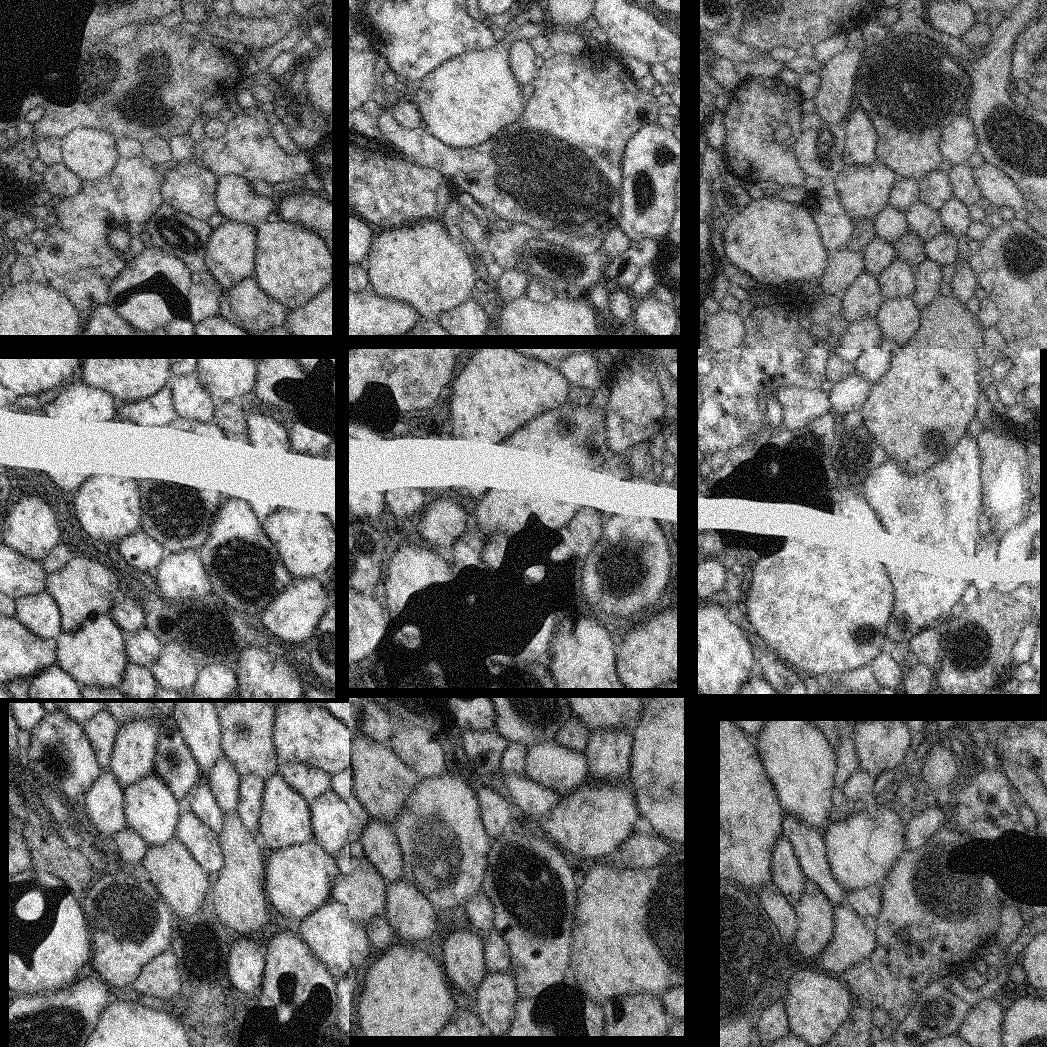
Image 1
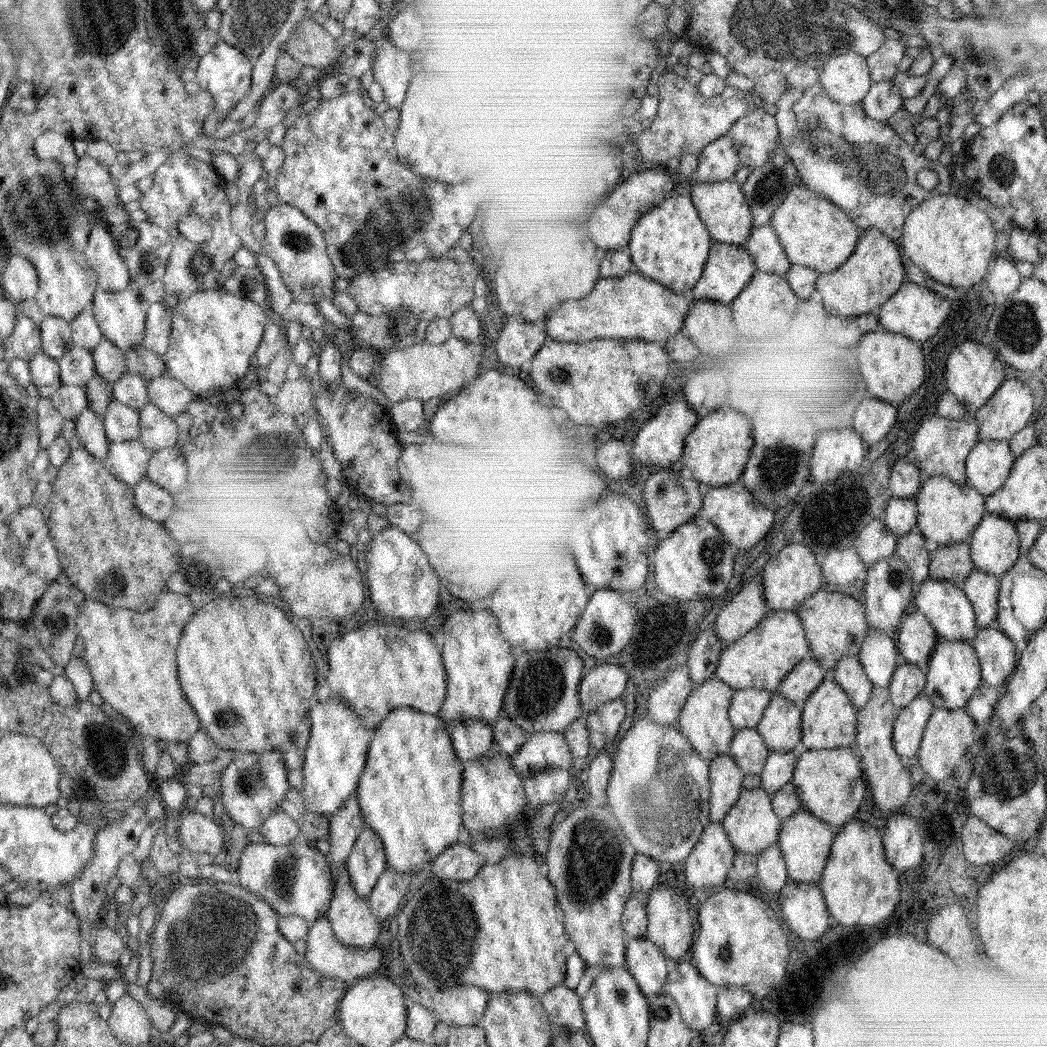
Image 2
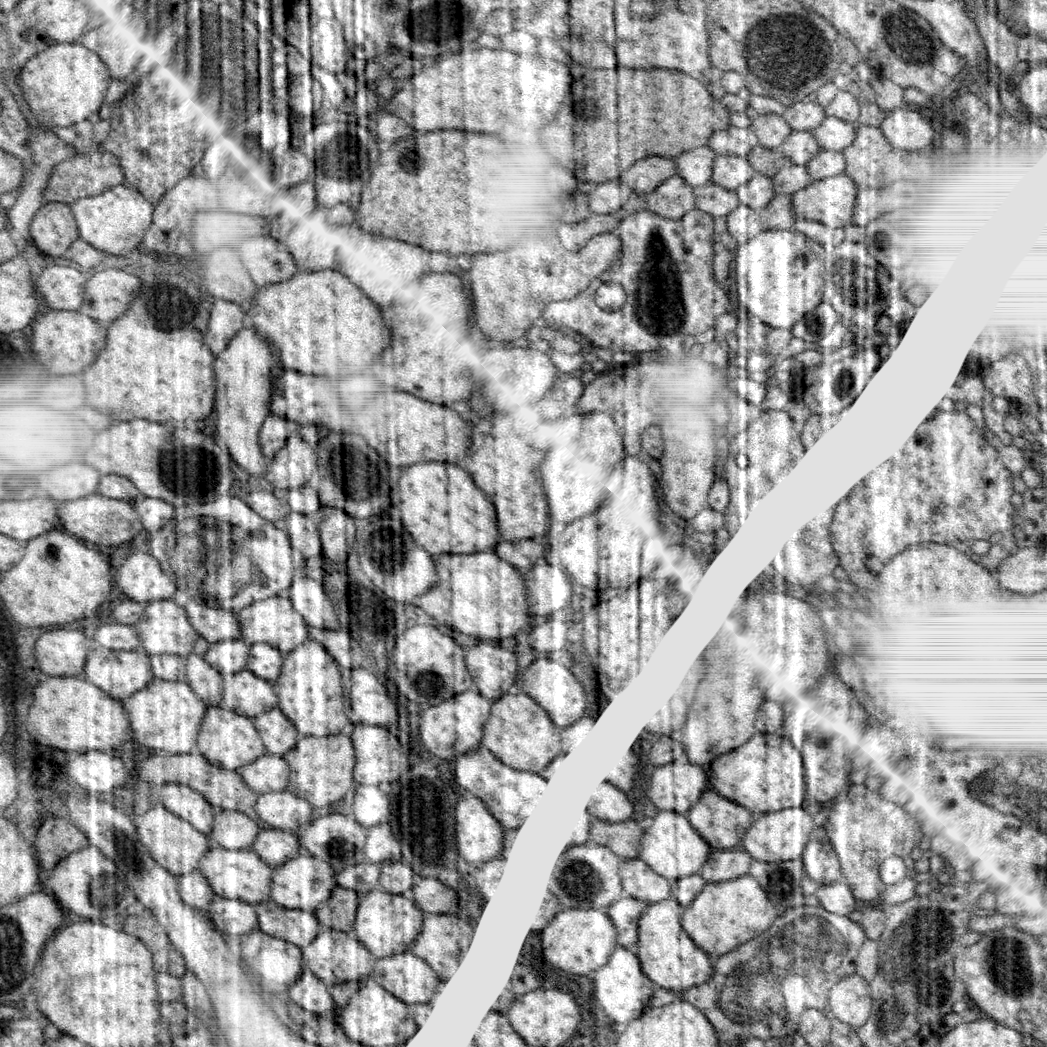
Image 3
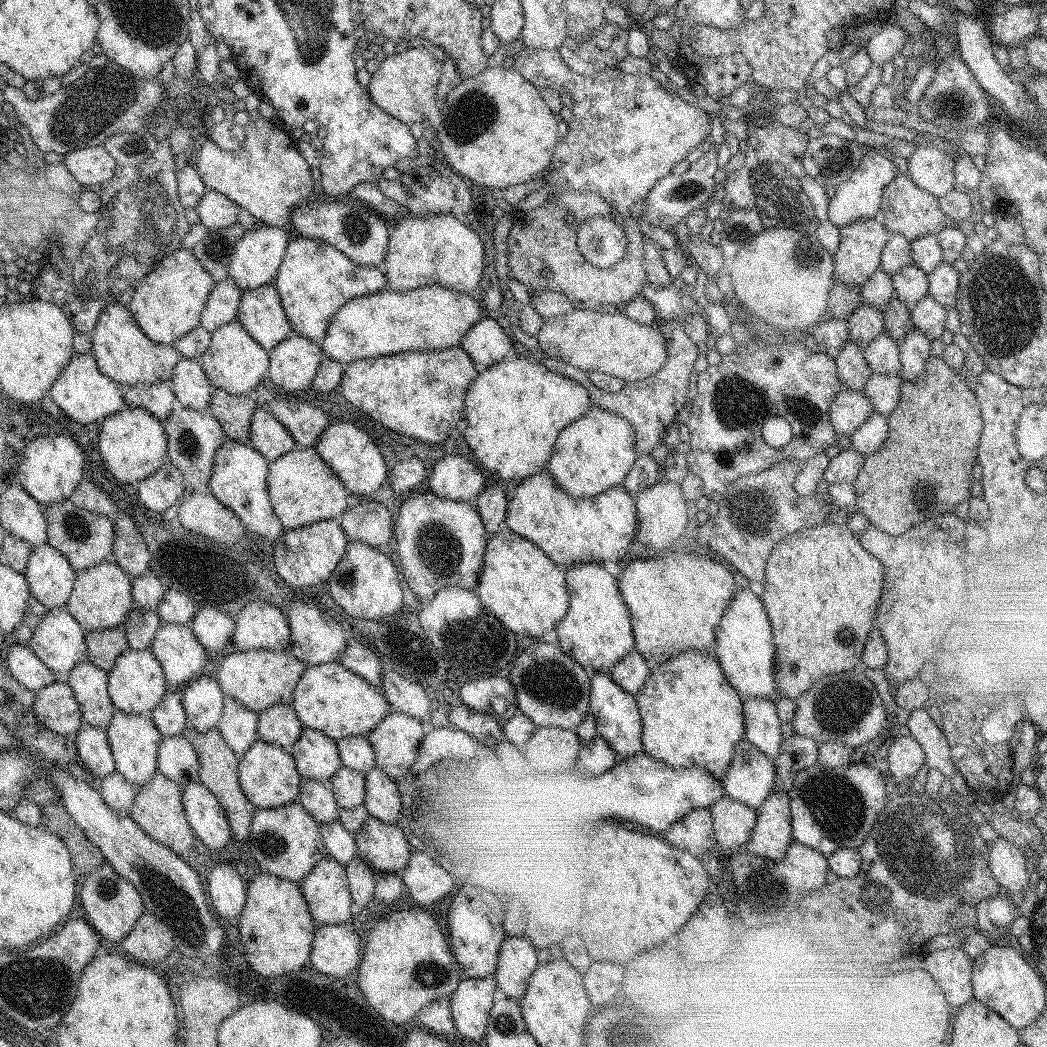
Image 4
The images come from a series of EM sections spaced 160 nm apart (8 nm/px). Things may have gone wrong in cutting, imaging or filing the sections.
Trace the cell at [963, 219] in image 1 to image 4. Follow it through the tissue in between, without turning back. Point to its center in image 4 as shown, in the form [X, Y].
[943, 282]

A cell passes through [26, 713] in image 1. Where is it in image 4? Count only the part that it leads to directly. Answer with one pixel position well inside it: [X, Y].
[23, 665]

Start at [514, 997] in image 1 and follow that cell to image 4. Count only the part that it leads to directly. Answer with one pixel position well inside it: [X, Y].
[518, 958]

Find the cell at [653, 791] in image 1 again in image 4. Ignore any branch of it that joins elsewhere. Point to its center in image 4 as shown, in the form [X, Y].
[691, 715]

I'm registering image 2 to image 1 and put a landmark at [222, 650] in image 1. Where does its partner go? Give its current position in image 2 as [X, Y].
[822, 547]

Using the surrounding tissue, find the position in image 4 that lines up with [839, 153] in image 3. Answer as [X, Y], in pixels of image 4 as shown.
[911, 229]

